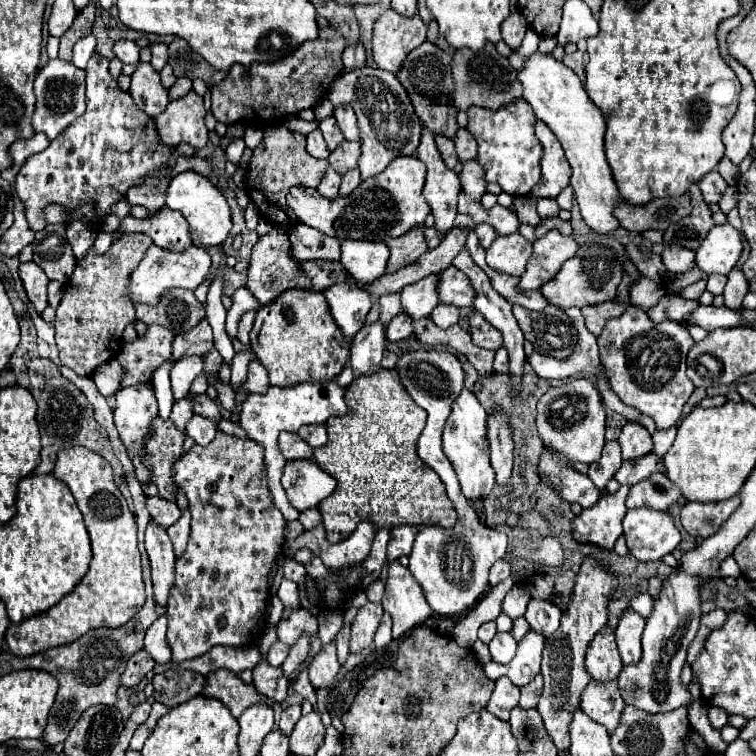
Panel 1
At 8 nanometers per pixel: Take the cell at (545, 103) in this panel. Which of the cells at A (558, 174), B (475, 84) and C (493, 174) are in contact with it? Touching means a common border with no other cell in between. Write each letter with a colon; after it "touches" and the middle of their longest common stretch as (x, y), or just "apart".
A: touches (562, 147)
B: touches (520, 83)
C: touches (531, 108)

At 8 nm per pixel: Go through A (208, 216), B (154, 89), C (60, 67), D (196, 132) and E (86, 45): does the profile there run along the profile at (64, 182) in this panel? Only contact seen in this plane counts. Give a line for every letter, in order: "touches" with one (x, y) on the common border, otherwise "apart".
A: touches (190, 170)
B: touches (138, 106)
C: touches (82, 113)
D: touches (158, 137)
E: touches (88, 61)

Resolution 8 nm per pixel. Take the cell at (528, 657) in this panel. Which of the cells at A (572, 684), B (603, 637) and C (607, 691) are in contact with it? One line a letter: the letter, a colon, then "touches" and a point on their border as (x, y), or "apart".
A: touches (541, 656)
B: apart
C: apart

